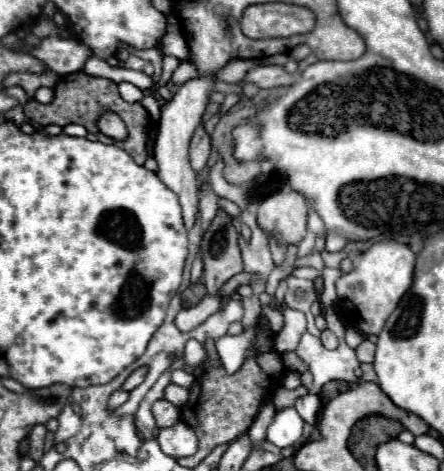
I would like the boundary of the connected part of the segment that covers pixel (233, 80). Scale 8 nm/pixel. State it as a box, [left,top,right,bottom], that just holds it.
[217,60,259,84]

